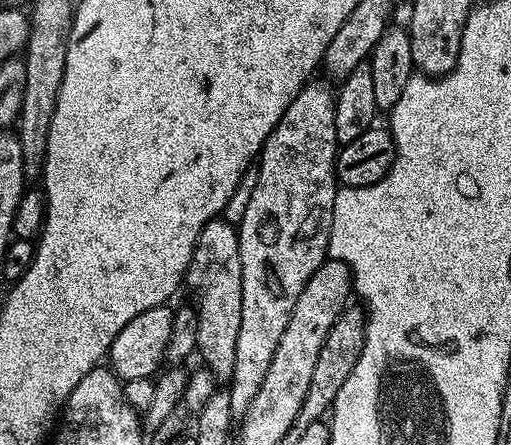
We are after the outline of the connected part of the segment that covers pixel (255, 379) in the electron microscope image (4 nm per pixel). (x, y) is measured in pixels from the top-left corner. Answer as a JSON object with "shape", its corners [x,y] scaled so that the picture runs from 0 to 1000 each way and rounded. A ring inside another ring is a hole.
{"shape":[[[611,180],[593,193],[519,315],[503,357],[507,393],[476,463],[476,492],[464,499],[472,575],[472,746],[464,746],[464,791],[448,852],[452,935],[460,944],[474,944],[479,926],[487,926],[487,908],[495,908],[526,836],[534,791],[542,791],[542,773],[550,773],[550,755],[558,755],[581,665],[589,665],[597,638],[605,638],[605,620],[644,580],[640,560],[659,425],[656,353],[667,324],[656,294],[656,211],[638,193],[642,187],[632,184]]]}

